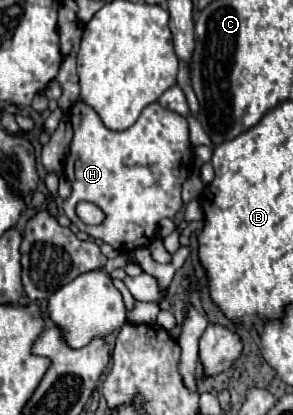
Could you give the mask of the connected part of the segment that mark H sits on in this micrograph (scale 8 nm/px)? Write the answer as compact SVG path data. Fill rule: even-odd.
M79 99L69 109L69 123L73 127L73 141L69 147L71 159L67 155L67 161L65 161L65 175L71 181L73 193L63 203L65 215L79 227L79 231L85 231L93 239L101 239L101 241L109 243L117 251L135 251L137 247L149 245L157 233L159 221L165 217L173 219L179 213L179 209L183 207L181 185L185 183L187 175L191 173L191 155L193 155L187 119L181 115L175 115L173 111L163 109L155 101L143 109L139 119L129 129L111 131L103 125L103 121L95 113L95 109ZM79 201L89 201L89 203L97 205L105 213L103 223L101 225L85 225L75 215L75 205Z

